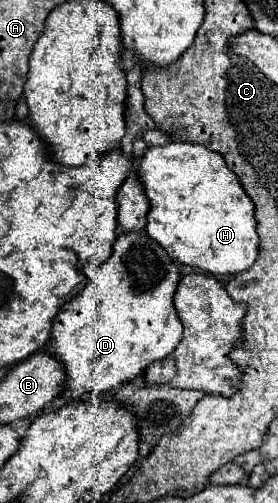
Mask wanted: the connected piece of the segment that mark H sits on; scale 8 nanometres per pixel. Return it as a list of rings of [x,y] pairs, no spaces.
[[[187,142],[149,146],[137,172],[149,200],[145,230],[169,258],[209,274],[239,274],[257,260],[255,206],[217,152]]]

